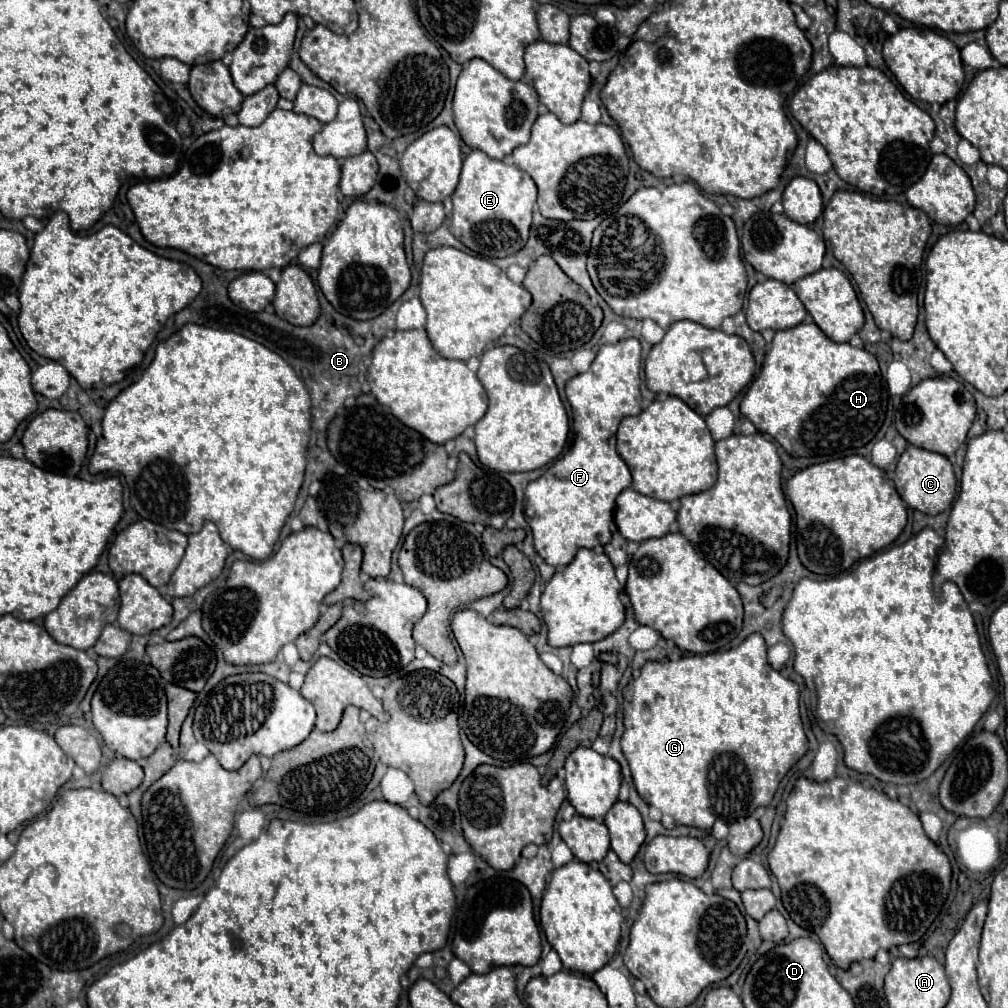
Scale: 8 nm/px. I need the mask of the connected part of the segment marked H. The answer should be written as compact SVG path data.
M798 324L774 334L770 352L750 384L740 404L740 412L760 432L772 436L790 456L840 458L846 454L846 450L856 450L876 436L884 422L886 404L888 392L886 386L882 386L882 374L874 354L866 352L864 348L854 348L848 342L832 342L816 324Z

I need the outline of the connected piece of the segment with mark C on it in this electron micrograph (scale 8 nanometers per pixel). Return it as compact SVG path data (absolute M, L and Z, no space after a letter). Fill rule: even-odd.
M908 446L904 450L904 454L900 456L900 460L896 464L894 484L896 484L898 494L910 508L920 510L930 516L948 510L956 496L956 476L954 476L954 468L948 462L948 458L942 454L930 452L930 450L914 448L914 446Z

